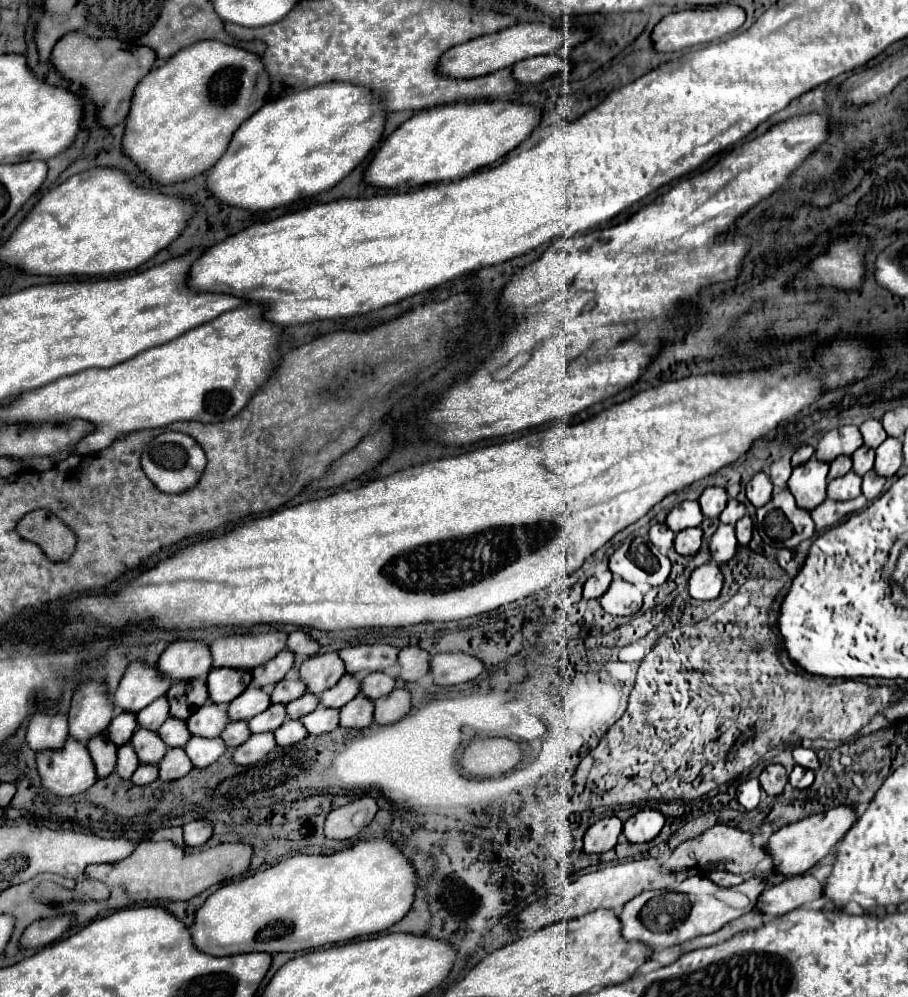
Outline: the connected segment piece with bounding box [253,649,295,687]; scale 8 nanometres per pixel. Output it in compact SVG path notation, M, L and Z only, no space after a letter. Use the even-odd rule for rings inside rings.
M287 649L281 651L275 659L271 659L271 661L253 669L253 681L259 687L279 683L285 677L285 673L293 667L293 659L295 659L295 655L291 651L287 651Z

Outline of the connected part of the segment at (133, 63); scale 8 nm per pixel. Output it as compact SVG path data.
M73 31L59 39L53 47L53 63L69 81L81 85L97 103L99 121L105 127L123 123L133 101L135 87L151 71L157 55L151 47L127 49L119 39L91 39L81 31Z

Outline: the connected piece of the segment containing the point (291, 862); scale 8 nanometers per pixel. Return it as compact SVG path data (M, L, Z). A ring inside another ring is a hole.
M389 839L359 841L333 855L295 855L275 867L219 887L197 911L195 925L191 929L193 943L199 951L217 957L225 957L227 951L275 953L339 943L353 937L381 933L399 923L409 913L415 901L415 891L417 869Z

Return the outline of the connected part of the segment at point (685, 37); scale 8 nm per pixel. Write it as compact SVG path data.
M717 5L717 7L695 7L695 9L683 9L677 13L669 13L663 17L657 27L653 29L653 41L657 51L679 51L683 47L701 45L709 41L717 41L725 35L735 33L745 23L745 11L737 5Z

